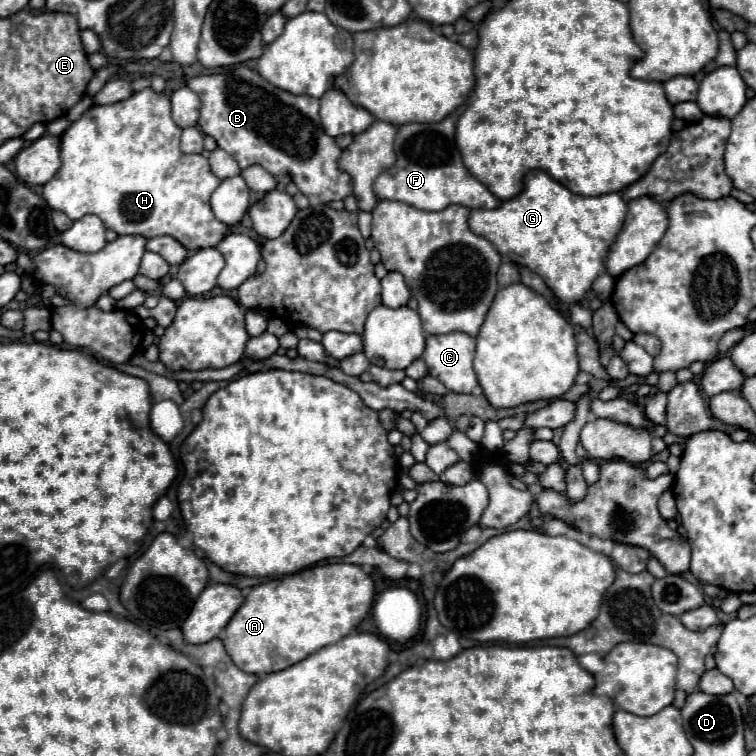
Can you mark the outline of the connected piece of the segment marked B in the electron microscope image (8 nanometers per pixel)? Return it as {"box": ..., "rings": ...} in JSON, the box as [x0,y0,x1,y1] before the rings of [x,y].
{"box":[188,66,352,204],"rings":[[[238,66],[226,74],[194,76],[188,80],[188,86],[202,98],[202,118],[198,126],[218,142],[218,148],[232,154],[242,170],[260,164],[272,176],[290,174],[300,192],[318,196],[322,204],[344,200],[352,194],[350,176],[338,168],[342,150],[334,138],[322,130],[318,98],[296,96],[270,86],[268,80],[248,66]]]}

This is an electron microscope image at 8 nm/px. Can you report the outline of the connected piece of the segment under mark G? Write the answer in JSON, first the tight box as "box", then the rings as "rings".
{"box":[470,170,626,304],"rings":[[[532,170],[524,180],[524,190],[494,210],[472,210],[470,228],[484,236],[494,248],[516,264],[524,264],[540,274],[546,286],[568,304],[584,300],[592,282],[606,272],[604,260],[626,216],[626,202],[618,192],[604,196],[572,194],[548,174]]]}

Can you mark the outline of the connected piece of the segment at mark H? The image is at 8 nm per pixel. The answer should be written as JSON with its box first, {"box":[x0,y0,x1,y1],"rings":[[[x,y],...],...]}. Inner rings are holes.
{"box":[44,88,230,250],"rings":[[[144,88],[134,92],[128,100],[92,106],[80,120],[72,122],[62,134],[62,168],[44,184],[44,200],[50,208],[68,214],[72,220],[80,220],[86,214],[96,214],[108,230],[116,234],[140,234],[146,238],[172,236],[188,250],[214,248],[230,232],[230,228],[216,220],[210,208],[210,196],[218,188],[220,178],[210,170],[208,160],[202,154],[182,154],[180,132],[170,116],[170,98],[164,92]]]}

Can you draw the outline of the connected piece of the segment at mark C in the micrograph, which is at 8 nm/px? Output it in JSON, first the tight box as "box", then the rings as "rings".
{"box":[422,332,478,392],"rings":[[[450,332],[444,336],[428,336],[426,338],[426,350],[422,360],[428,366],[428,374],[438,378],[448,390],[452,392],[470,392],[474,386],[478,386],[476,372],[472,368],[476,340],[464,332]]]}

